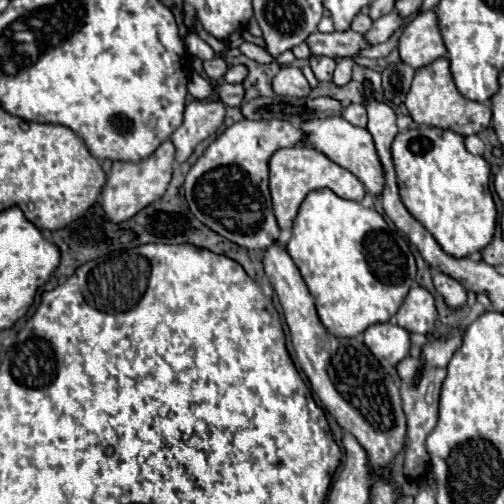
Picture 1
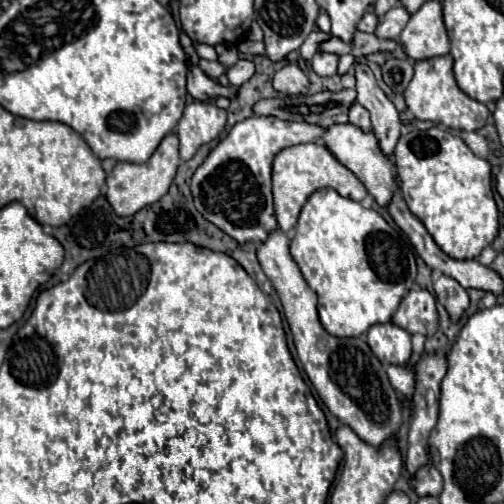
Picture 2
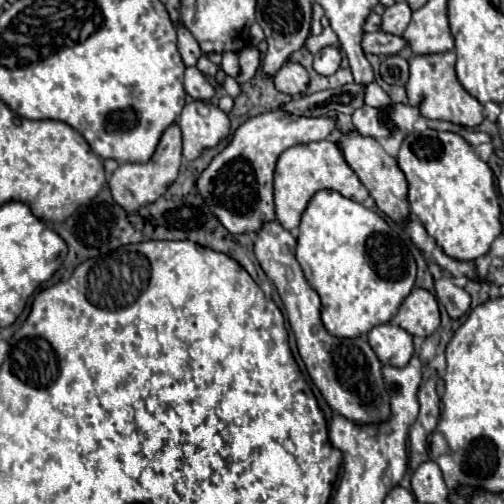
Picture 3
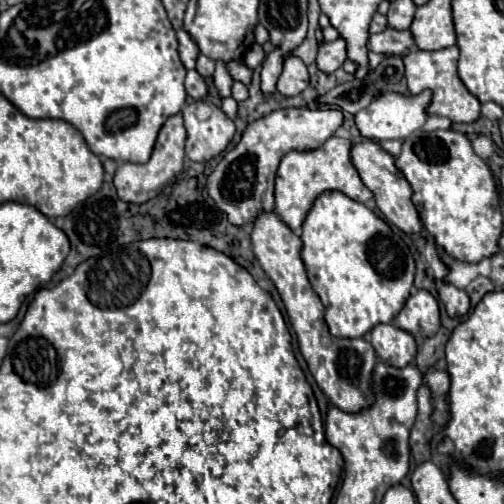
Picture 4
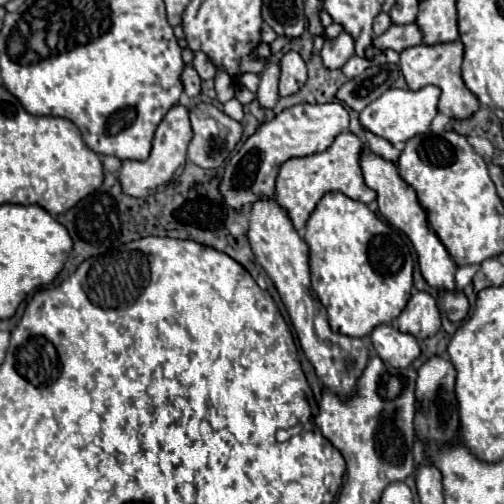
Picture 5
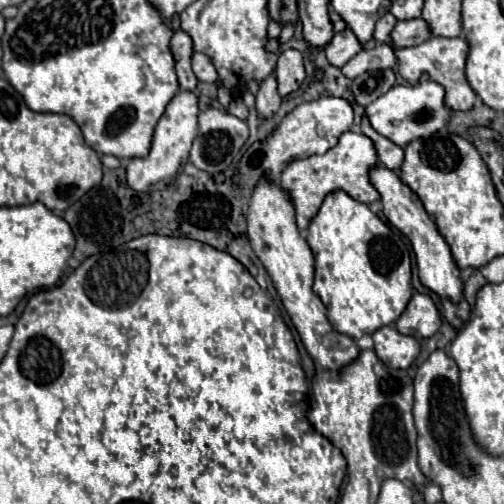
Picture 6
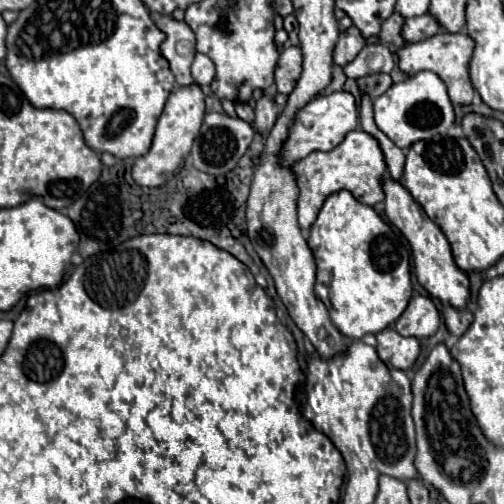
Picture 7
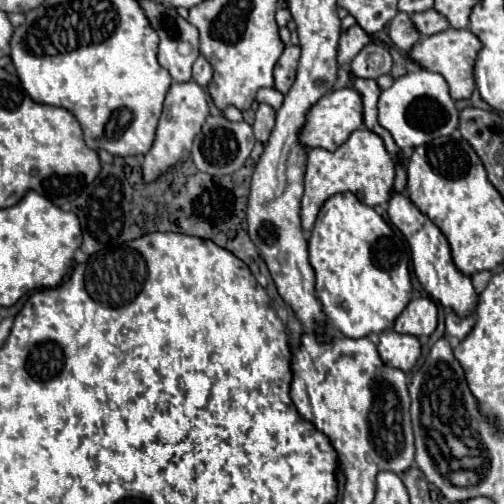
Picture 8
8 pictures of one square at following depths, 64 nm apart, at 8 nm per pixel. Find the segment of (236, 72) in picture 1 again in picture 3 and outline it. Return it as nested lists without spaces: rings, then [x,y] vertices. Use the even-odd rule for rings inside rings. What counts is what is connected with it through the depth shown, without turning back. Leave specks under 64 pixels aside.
[[[248,46],[238,56],[240,56],[240,68],[242,68],[238,82],[248,82],[260,66],[260,50],[256,46]]]

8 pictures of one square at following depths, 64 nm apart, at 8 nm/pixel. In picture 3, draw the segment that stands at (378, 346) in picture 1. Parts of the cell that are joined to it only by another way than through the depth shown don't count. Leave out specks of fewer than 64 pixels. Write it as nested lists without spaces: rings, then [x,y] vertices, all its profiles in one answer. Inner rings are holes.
[[[380,324],[372,328],[368,334],[368,342],[382,364],[406,366],[414,354],[412,336],[404,332],[404,328],[394,324]]]

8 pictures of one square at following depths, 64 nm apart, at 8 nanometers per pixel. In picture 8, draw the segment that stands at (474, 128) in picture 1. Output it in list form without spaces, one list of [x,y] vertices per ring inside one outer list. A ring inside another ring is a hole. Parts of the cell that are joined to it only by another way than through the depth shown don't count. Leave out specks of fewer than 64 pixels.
[[[446,28],[444,32],[422,38],[420,44],[416,44],[416,48],[410,50],[410,56],[422,68],[442,74],[444,80],[450,86],[450,96],[454,100],[462,100],[462,98],[470,98],[470,94],[474,90],[474,62],[476,62],[480,48],[482,48],[482,42],[470,30],[466,30],[466,28],[464,30]]]

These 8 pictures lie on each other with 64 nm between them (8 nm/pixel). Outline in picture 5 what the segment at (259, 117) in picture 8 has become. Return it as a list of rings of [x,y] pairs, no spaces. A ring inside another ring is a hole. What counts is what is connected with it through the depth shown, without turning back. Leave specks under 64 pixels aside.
[[[268,62],[268,68],[260,76],[260,88],[256,92],[256,100],[266,110],[270,110],[278,104],[278,98],[280,98],[280,94],[278,94],[278,76],[280,76],[278,62]]]

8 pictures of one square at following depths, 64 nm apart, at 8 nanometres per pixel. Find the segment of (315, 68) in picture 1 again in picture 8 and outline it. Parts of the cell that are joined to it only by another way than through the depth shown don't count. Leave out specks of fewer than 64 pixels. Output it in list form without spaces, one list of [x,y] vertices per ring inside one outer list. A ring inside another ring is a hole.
[[[358,24],[350,26],[348,30],[342,32],[340,36],[340,46],[338,46],[338,64],[350,64],[352,58],[370,42],[370,34],[366,34]]]

